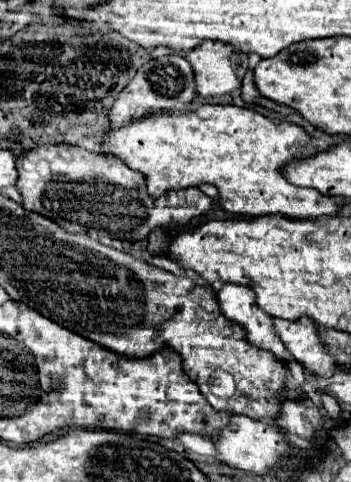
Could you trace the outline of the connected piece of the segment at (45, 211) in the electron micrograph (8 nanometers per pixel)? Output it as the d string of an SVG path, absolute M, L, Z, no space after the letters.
M43 145L27 151L17 161L17 187L23 195L23 207L59 223L69 233L93 233L119 239L123 245L145 241L151 231L173 231L189 223L191 217L205 215L213 207L213 199L201 189L171 189L161 197L151 197L143 175L131 171L113 155L91 153L69 145Z

